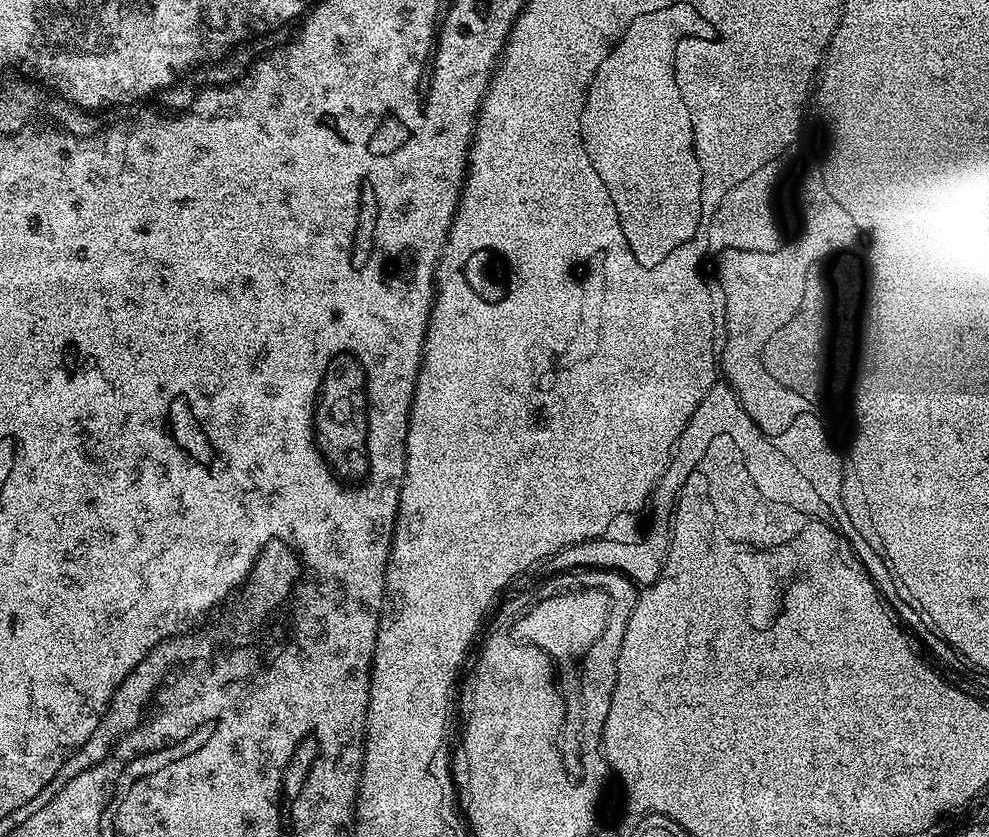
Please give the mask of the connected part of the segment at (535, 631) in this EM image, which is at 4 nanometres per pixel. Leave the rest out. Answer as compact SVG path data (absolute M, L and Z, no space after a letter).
M587 586L581 592L560 592L557 596L548 596L540 600L529 612L521 614L517 620L508 620L503 625L510 636L522 636L528 640L536 640L544 644L554 656L558 656L566 674L580 673L580 660L586 650L602 634L602 626L606 625L608 596L602 587Z

